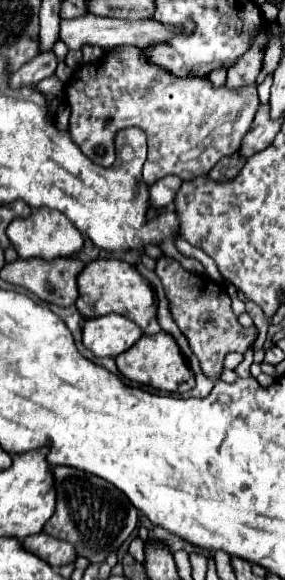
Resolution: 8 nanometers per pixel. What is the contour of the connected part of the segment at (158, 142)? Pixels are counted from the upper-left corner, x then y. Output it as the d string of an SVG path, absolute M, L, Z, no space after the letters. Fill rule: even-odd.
M113 47L113 49L107 51L103 61L79 67L75 71L73 79L67 83L65 93L67 93L69 107L71 107L71 135L73 135L73 141L97 165L109 167L115 161L113 139L115 139L115 133L119 129L139 127L139 129L143 129L147 133L149 153L147 153L147 161L145 161L145 167L143 167L143 181L147 185L153 185L157 179L161 179L165 175L177 175L177 177L183 177L183 179L195 179L199 175L209 173L209 169L221 157L231 155L241 147L241 139L245 137L245 133L249 131L249 127L253 123L253 117L257 113L257 101L259 101L259 97L257 97L257 81L247 83L247 85L237 87L237 89L229 89L227 85L213 87L209 77L183 77L183 79L177 79L173 73L165 71L163 67L159 67L155 63L149 63L149 59L145 59L141 49L137 49L137 47ZM225 123L229 123L229 133L213 137L205 151L201 151L197 157L193 157L189 161L181 161L183 153L191 151L193 147L199 147L209 135L213 135L215 129L223 127ZM97 147L103 147L105 153L99 155Z

